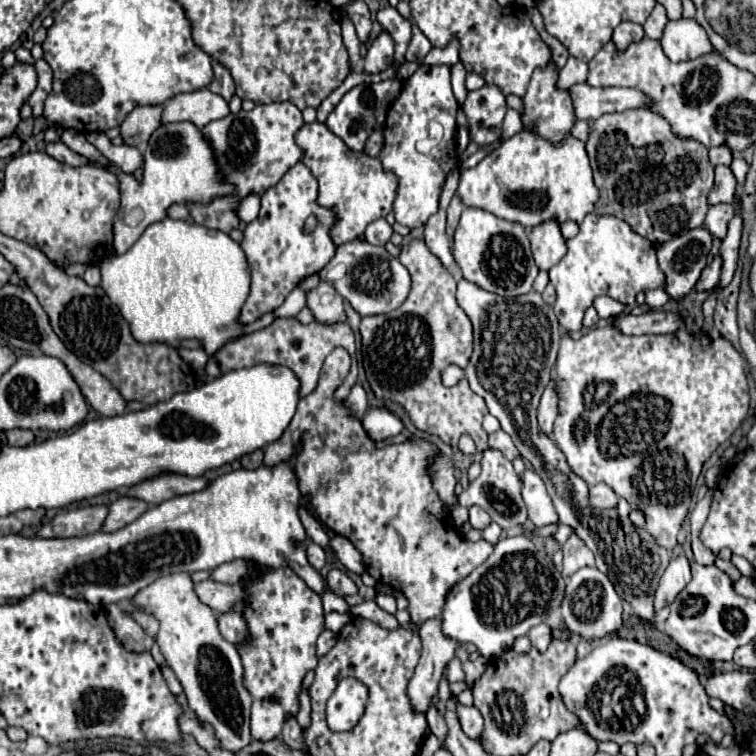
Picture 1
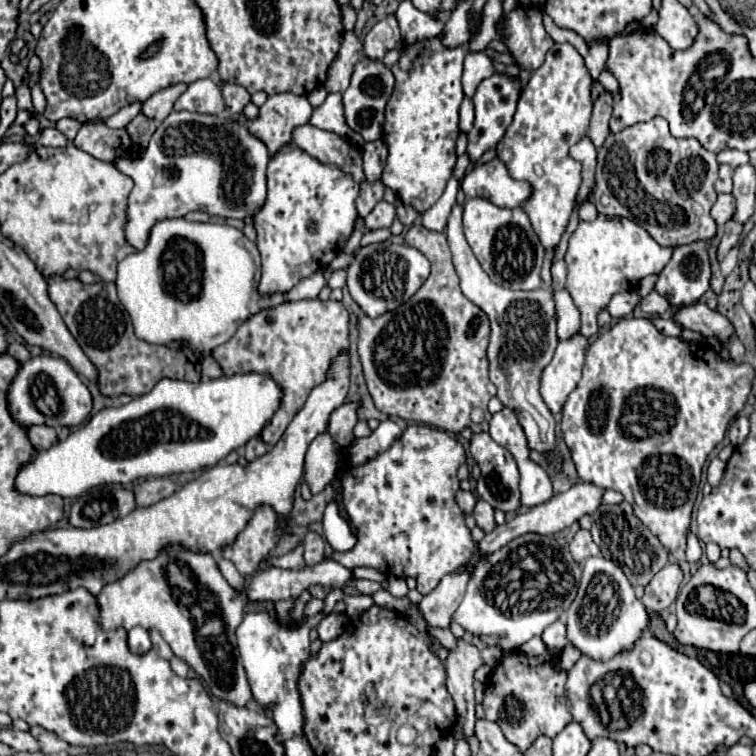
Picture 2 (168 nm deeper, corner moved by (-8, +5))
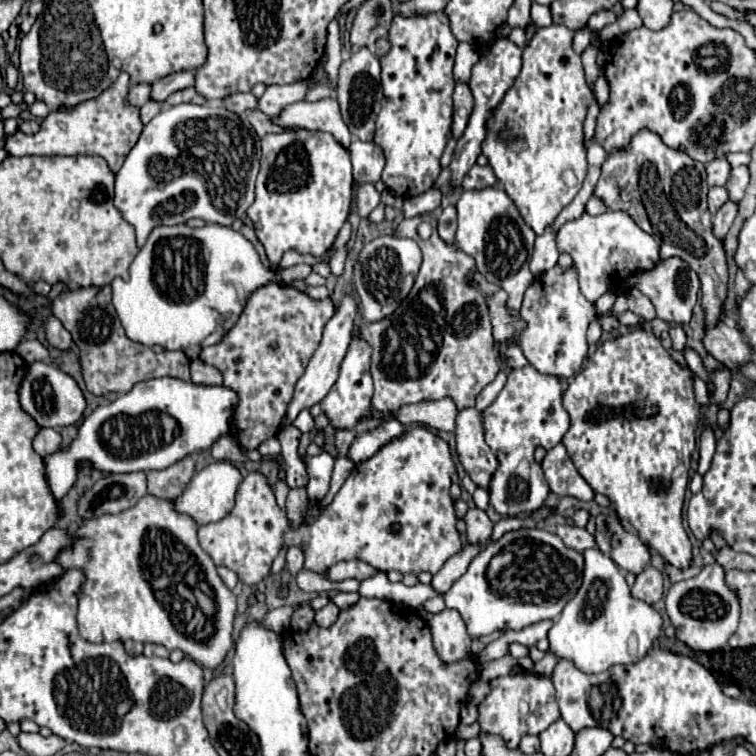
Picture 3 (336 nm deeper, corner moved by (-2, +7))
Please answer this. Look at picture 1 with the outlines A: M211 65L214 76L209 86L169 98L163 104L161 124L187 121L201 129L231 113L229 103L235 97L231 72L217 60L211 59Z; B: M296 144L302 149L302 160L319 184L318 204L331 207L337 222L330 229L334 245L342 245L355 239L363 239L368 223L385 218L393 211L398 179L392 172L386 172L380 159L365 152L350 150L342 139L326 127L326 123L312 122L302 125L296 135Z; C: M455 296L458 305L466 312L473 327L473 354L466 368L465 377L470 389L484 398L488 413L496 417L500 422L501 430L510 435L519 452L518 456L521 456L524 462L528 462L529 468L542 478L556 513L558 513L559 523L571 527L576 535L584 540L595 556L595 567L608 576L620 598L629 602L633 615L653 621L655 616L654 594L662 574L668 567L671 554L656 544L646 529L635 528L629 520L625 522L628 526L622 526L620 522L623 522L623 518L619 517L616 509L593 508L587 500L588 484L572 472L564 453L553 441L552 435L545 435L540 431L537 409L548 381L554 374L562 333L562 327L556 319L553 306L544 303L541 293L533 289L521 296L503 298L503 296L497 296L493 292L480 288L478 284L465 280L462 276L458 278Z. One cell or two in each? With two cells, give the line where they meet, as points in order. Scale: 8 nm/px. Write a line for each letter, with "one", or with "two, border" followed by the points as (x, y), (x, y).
A: two, border (207, 89), (219, 94), (228, 103)
B: one
C: one

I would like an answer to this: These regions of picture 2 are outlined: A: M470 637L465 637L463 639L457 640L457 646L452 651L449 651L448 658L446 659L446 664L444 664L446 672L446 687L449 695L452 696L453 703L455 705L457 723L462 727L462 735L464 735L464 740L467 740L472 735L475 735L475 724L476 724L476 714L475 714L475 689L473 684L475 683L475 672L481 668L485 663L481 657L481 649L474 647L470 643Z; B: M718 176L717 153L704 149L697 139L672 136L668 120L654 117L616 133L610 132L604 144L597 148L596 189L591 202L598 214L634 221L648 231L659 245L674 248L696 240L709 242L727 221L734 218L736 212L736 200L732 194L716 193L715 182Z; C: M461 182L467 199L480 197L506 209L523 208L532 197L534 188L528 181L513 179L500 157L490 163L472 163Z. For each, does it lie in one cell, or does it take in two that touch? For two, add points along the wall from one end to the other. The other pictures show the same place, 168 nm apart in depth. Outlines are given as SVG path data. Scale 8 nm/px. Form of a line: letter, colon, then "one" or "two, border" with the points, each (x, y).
A: one
B: two, border (717, 194), (710, 207), (710, 215), (718, 230)
C: one

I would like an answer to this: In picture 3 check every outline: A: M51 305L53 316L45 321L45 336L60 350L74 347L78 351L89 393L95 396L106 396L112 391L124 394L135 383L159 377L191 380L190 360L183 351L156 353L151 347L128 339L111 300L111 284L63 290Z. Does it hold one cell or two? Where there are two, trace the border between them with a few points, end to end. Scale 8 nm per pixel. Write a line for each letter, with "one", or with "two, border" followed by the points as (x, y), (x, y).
A: two, border (52, 316), (55, 316), (69, 333), (74, 346)

